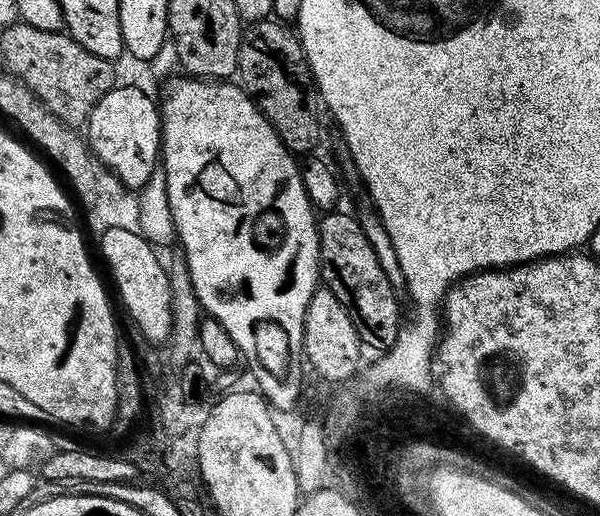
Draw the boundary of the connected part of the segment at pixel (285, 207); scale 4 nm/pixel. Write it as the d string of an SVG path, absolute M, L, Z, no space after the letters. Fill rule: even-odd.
M184 79L188 81L171 82L172 90L165 95L160 105L160 135L162 138L162 173L164 169L165 189L168 192L168 206L176 224L179 242L184 245L186 259L189 261L190 279L193 280L194 291L200 301L200 308L207 316L213 317L234 339L241 354L248 358L252 354L252 341L256 341L256 333L264 333L260 329L260 321L280 321L280 325L288 325L288 341L296 341L296 333L304 333L304 321L300 318L300 309L306 309L314 291L318 287L320 276L320 235L318 217L314 212L312 200L306 195L306 187L302 183L301 166L292 152L284 146L276 129L269 123L256 106L255 101L244 92L239 84L229 83L224 79ZM264 205L280 205L280 213L284 213L284 221L288 221L288 241L284 241L284 249L280 253L272 253L272 257L264 257L264 253L256 253L252 249L252 213L260 213Z

